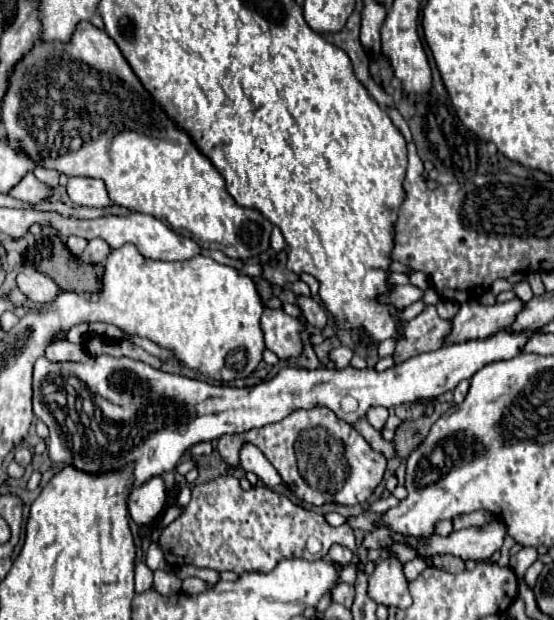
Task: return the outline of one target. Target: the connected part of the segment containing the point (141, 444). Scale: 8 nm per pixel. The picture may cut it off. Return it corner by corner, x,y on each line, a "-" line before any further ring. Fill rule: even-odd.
498,331
488,339
442,345
436,351
414,355
382,373
350,365
344,369
324,367
314,371
284,367
270,381
242,389
208,385
182,375
170,375
128,357
98,355
86,363
52,363
46,357
40,357
34,365
32,403
34,415
50,429
48,453
54,463
66,463
82,471
98,473
136,461
136,485
142,485
150,477
162,475
162,471
172,471
178,465
178,459
200,441
212,441
226,433
242,433
252,427
264,427
268,423
282,421
296,409
328,407
340,419
356,423
374,405
390,409
436,399
446,391
454,391
462,379
470,379
484,365
518,355
530,335
532,331
516,335
-
118,371
128,373
126,385
112,381
-
344,395
358,401
354,411
342,409
340,403

